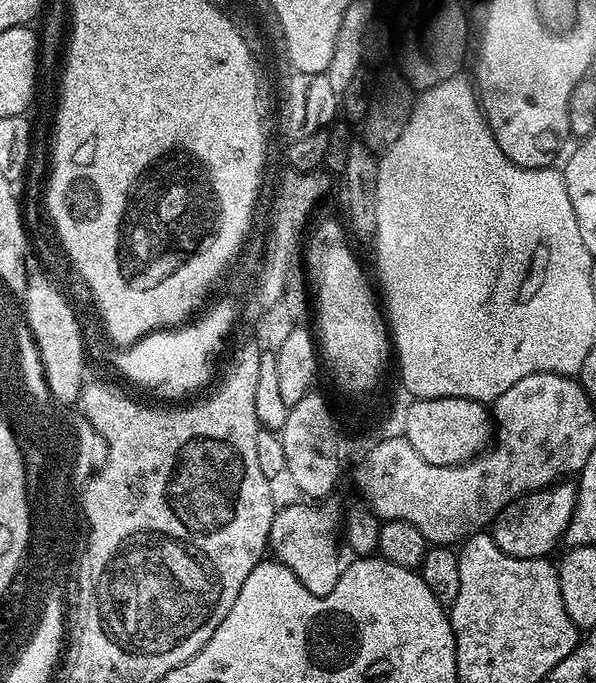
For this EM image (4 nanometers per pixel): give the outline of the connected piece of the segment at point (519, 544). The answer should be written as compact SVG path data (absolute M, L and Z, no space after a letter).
M557 482L550 488L540 488L537 492L530 492L527 496L521 496L519 500L508 504L496 515L496 519L490 525L490 535L498 542L498 546L514 558L523 560L538 560L551 557L559 540L565 539L568 527L572 522L572 516L576 510L576 496L578 488L572 482Z

